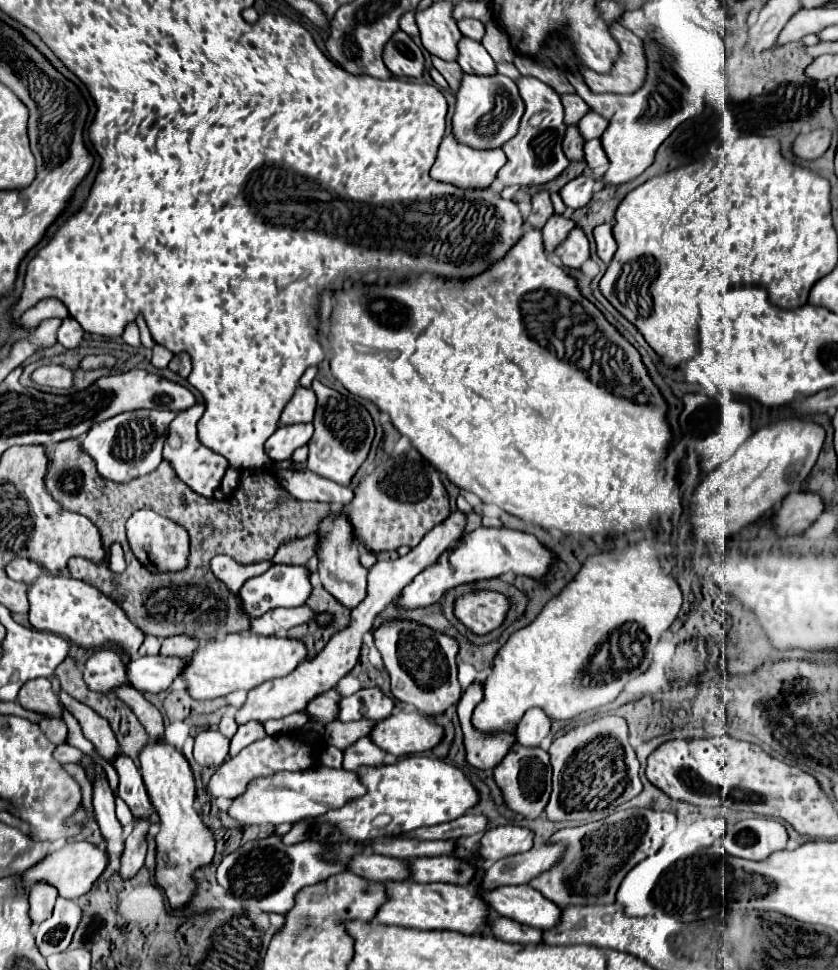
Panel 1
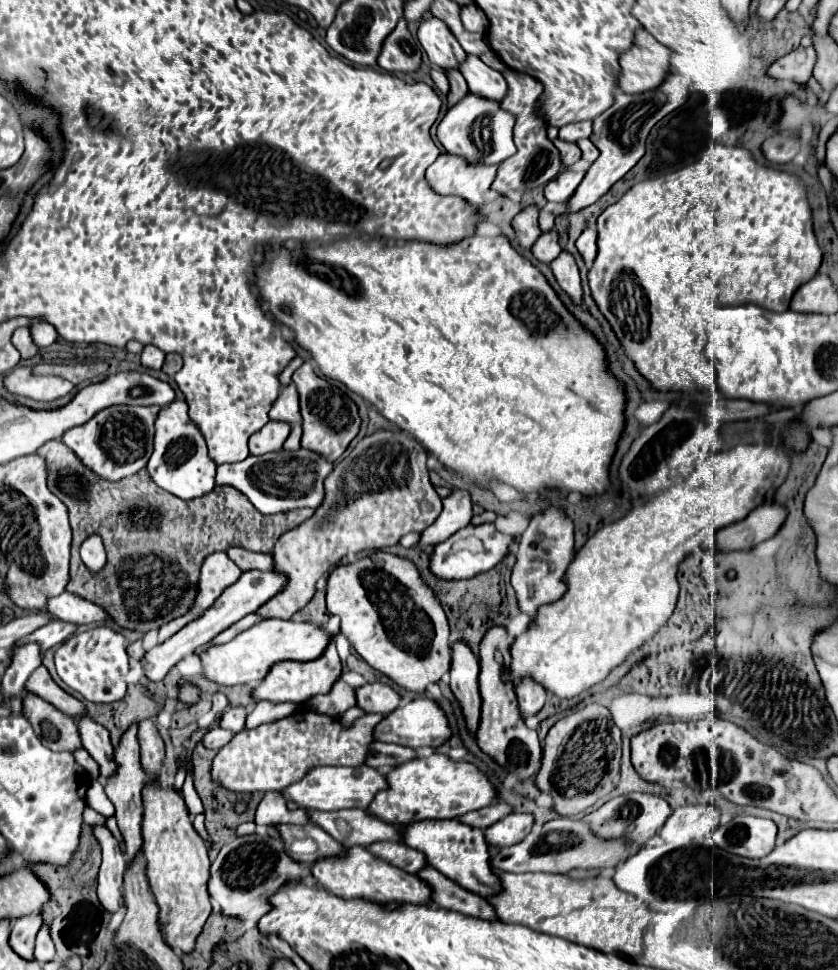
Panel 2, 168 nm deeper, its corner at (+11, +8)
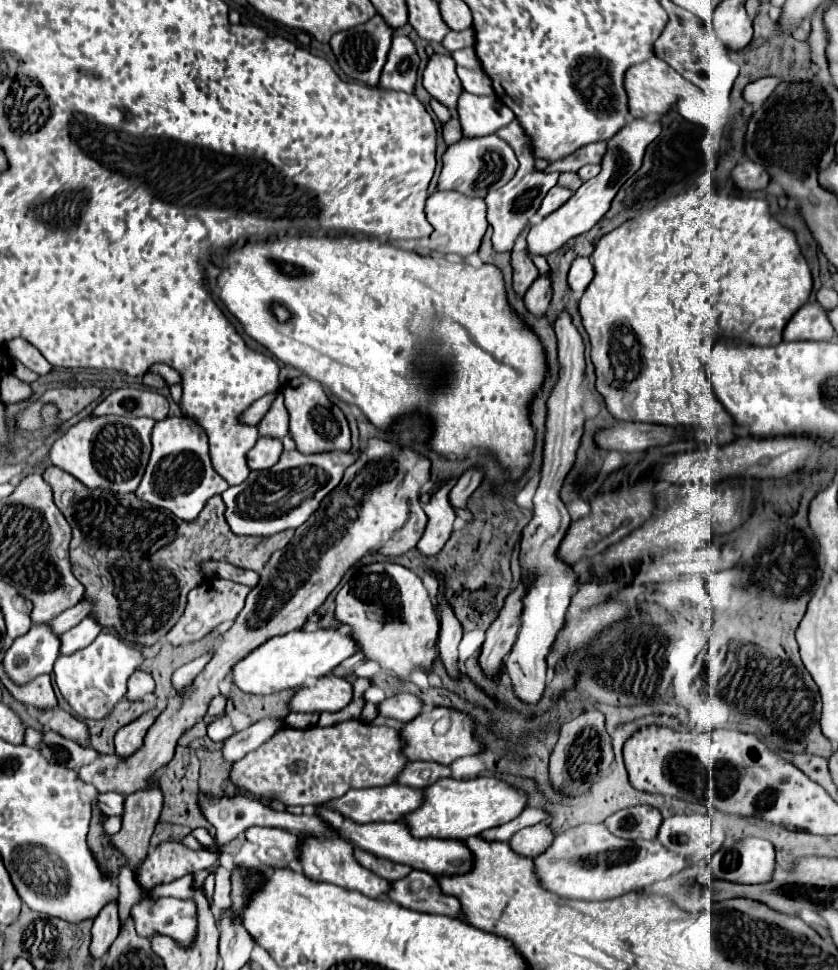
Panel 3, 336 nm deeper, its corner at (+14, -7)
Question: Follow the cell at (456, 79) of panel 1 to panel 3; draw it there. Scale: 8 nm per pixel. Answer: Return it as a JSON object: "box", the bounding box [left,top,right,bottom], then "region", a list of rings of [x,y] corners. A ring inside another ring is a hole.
{"box":[443,112,461,146],"region":[[[453,112],[453,118],[443,126],[443,142],[449,146],[457,140],[461,140],[461,126],[457,122],[457,112]]]}

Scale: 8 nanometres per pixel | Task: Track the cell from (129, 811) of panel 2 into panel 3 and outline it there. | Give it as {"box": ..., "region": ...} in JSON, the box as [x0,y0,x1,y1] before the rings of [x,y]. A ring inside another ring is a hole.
{"box":[115,708,161,758],"region":[[[153,708],[145,714],[141,714],[137,720],[125,724],[123,728],[119,728],[117,736],[115,736],[115,748],[117,748],[117,756],[125,758],[129,754],[133,754],[137,748],[141,748],[143,738],[147,734],[147,730],[153,726],[153,722],[157,720],[157,716],[161,714],[159,708]]]}

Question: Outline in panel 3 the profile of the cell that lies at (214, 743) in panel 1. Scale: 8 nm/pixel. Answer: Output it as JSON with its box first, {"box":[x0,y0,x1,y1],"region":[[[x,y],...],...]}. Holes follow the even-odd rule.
{"box":[223,718,285,762],"region":[[[263,718],[255,722],[249,730],[237,732],[225,740],[223,746],[223,758],[229,762],[241,760],[251,750],[257,750],[265,740],[271,740],[273,734],[277,734],[285,726],[285,718]]]}

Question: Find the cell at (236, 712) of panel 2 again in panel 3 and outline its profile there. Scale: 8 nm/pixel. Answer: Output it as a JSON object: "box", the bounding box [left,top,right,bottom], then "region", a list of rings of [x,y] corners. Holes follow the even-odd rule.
{"box":[207,716,233,742],"region":[[[219,716],[219,718],[215,718],[215,720],[211,720],[211,722],[207,724],[207,736],[209,736],[213,742],[223,742],[223,740],[227,740],[231,734],[233,734],[233,726],[231,726],[229,716]]]}

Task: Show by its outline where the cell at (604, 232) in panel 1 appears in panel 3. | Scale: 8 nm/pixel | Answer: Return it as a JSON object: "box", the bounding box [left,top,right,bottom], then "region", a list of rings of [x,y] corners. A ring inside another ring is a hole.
{"box":[567,258,593,296],"region":[[[589,258],[573,260],[569,276],[567,276],[567,286],[575,292],[575,296],[581,296],[591,280],[593,280],[593,266]]]}

